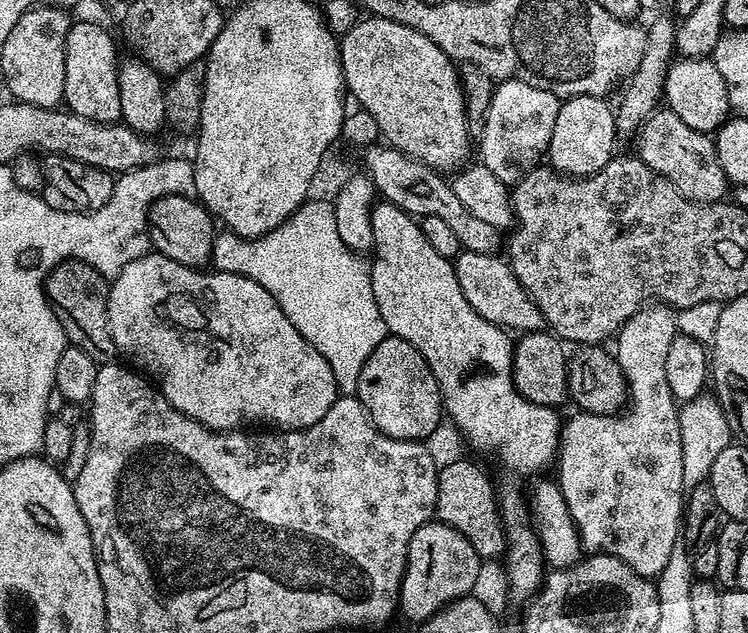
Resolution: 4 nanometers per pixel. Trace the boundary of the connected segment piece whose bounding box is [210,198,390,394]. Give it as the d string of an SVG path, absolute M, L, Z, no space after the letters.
M315 198L305 200L289 220L282 222L282 226L252 240L227 230L217 231L212 243L210 264L215 271L238 274L250 278L250 282L258 282L258 286L262 286L262 290L269 292L274 302L282 306L282 314L294 322L294 330L298 330L298 334L302 334L302 338L314 345L326 362L330 362L337 393L355 393L358 378L362 378L362 366L366 366L366 358L374 354L378 342L385 340L390 333L386 322L382 322L382 314L378 314L378 302L374 302L369 261L351 252L346 242L342 242L329 201Z

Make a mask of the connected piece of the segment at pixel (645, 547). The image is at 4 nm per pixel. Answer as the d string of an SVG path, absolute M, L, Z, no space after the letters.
M662 303L639 308L620 327L614 337L614 355L628 383L630 403L614 416L577 411L576 416L567 417L560 429L560 450L554 461L554 480L569 506L574 526L578 526L581 545L589 553L618 558L649 578L659 576L670 562L670 550L682 536L685 510L680 410L670 394L670 382L666 382L666 357L676 335L676 312Z

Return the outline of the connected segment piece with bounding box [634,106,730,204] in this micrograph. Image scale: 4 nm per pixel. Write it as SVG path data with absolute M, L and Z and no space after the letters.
M667 106L657 108L650 118L646 118L634 143L634 152L640 161L667 178L693 204L715 204L725 199L724 191L729 191L730 185L718 162L715 139L707 132L690 130L690 126Z

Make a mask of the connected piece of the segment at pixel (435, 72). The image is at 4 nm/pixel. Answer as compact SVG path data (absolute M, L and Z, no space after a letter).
M369 15L358 19L338 43L345 89L359 107L374 114L381 137L391 147L441 174L455 173L469 159L468 119L457 65L426 34Z

